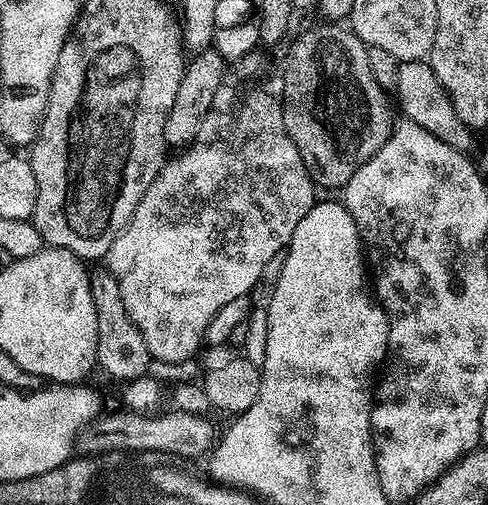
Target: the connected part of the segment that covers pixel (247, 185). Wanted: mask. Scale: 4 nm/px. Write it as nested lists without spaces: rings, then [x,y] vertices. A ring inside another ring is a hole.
[[[230,82],[222,83],[219,90],[215,90],[215,98],[211,102],[211,108],[203,118],[203,126],[196,140],[184,149],[182,156],[170,159],[155,178],[139,202],[135,214],[131,218],[128,226],[115,238],[107,257],[107,269],[117,279],[119,292],[123,298],[123,304],[127,308],[131,322],[138,327],[139,333],[143,336],[143,341],[147,344],[147,350],[152,359],[163,362],[183,362],[194,359],[197,351],[203,348],[205,331],[215,314],[227,306],[227,302],[232,302],[234,298],[249,296],[252,288],[261,280],[261,275],[265,272],[265,267],[276,261],[288,249],[291,238],[295,234],[295,226],[303,222],[303,214],[311,210],[315,203],[313,191],[315,185],[291,134],[287,134],[285,125],[285,110],[280,99],[277,100],[269,92],[256,92],[253,88],[236,88]]]

